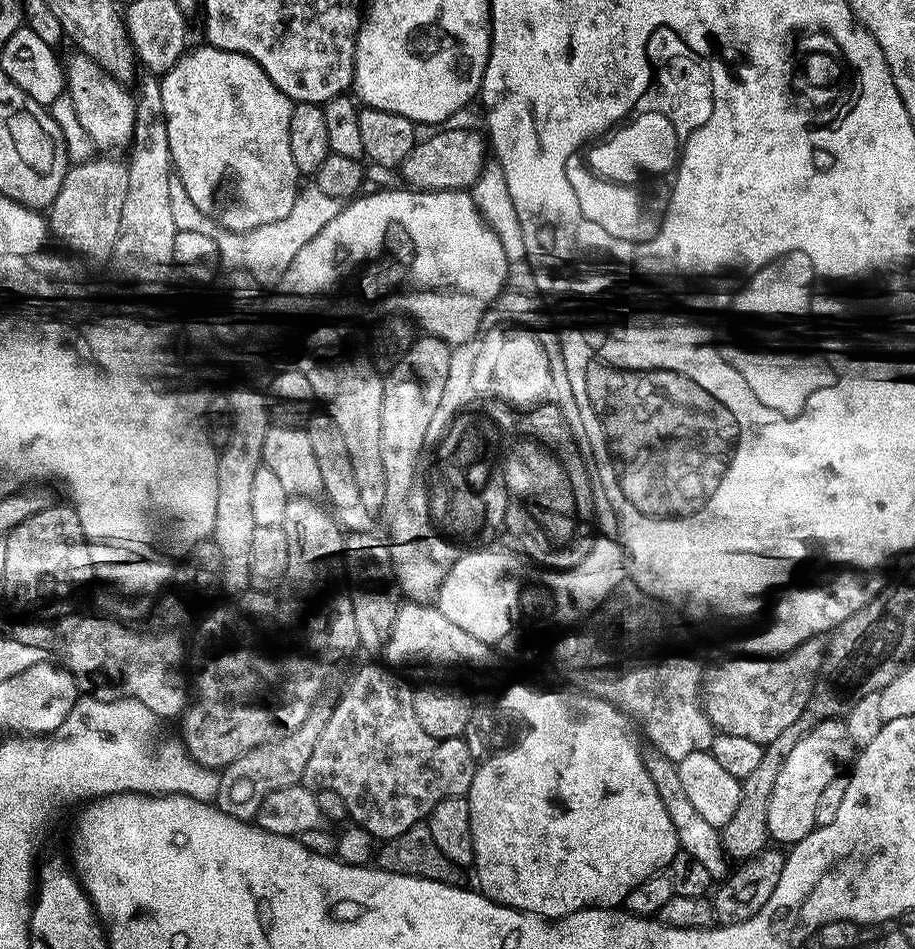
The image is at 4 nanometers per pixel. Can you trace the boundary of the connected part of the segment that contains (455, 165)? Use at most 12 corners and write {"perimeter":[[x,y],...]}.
{"perimeter":[[445,127],[399,165],[424,194],[471,189],[490,148],[472,128]]}

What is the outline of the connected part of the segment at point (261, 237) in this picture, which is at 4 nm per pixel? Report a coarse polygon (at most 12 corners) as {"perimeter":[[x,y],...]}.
{"perimeter":[[297,191],[284,218],[245,232],[220,230],[217,252],[232,270],[283,273],[330,218],[334,200]]}

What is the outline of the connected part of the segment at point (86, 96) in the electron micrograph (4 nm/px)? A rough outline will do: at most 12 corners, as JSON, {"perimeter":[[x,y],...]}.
{"perimeter":[[90,57],[66,60],[66,95],[93,149],[133,143],[137,108]]}

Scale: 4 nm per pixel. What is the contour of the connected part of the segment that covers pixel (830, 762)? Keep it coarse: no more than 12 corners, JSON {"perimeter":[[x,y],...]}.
{"perimeter":[[843,719],[786,754],[764,805],[777,845],[817,827],[814,809],[854,747]]}

